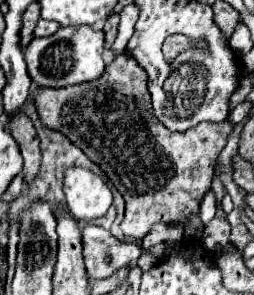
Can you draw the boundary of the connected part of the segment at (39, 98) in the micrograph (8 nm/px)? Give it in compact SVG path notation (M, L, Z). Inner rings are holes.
M126 53L118 55L110 65L106 65L102 77L96 81L78 83L62 89L40 87L34 95L34 103L44 127L66 135L76 147L86 153L88 159L92 159L106 173L110 183L122 193L126 201L126 215L120 229L126 237L132 239L144 239L154 223L178 225L200 211L200 203L212 185L218 153L222 151L222 147L226 145L226 137L234 129L228 121L200 123L186 133L172 133L162 127L152 115L148 77L144 75L144 69L136 67L136 61Z

